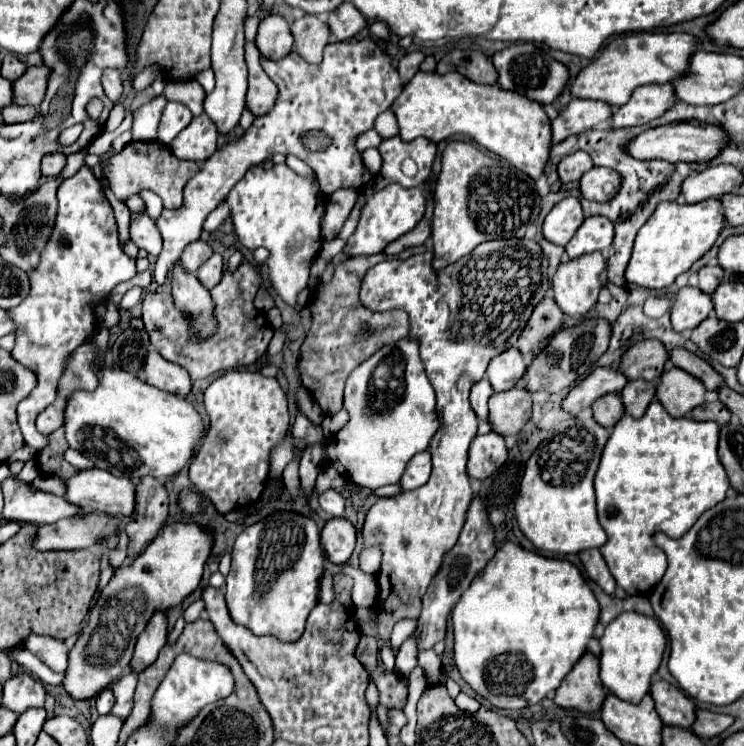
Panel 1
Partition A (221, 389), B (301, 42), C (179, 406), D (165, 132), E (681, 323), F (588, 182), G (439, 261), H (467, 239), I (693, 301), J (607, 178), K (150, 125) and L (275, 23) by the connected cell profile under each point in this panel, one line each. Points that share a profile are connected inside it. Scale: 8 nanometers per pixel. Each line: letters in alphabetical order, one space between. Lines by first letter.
A
B
C
D
E I
F J
G H
K
L

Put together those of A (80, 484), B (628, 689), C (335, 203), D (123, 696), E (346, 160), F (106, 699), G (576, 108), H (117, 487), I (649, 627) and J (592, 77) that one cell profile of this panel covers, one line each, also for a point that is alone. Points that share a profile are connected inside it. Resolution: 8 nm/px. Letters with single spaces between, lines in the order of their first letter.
A H
B I
C
D
E
F
G
J

